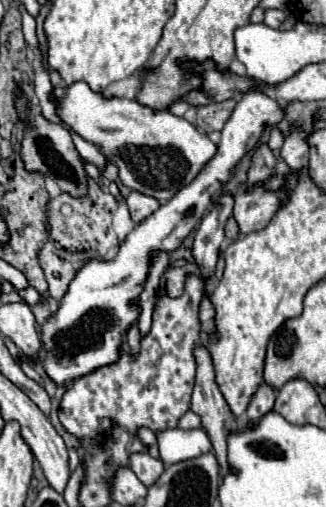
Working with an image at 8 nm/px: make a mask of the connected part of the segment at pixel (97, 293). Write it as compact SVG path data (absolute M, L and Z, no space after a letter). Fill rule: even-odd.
M252 89L252 93L242 93L232 111L232 117L222 129L218 153L206 163L200 175L190 185L180 189L176 197L160 205L156 213L146 217L120 243L114 261L90 261L76 273L66 295L62 297L60 307L42 325L40 339L44 343L44 349L40 351L38 361L54 383L70 383L72 379L86 375L96 367L110 365L118 359L118 349L126 341L126 331L140 315L140 307L132 303L140 295L146 281L148 255L158 249L174 251L182 243L182 239L198 227L210 207L214 193L220 191L222 183L230 179L234 165L244 157L246 151L258 145L264 127L276 125L280 119L282 111L274 99L264 97L264 93L260 93L258 89Z

